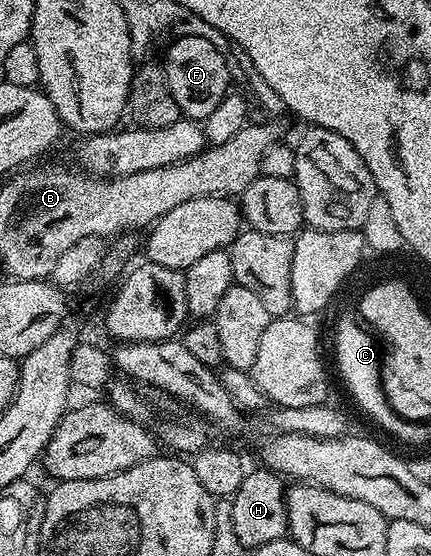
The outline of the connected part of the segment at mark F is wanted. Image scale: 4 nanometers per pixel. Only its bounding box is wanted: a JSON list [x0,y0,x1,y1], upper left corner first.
[161,36,232,119]

